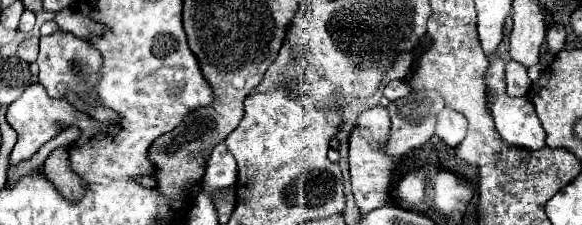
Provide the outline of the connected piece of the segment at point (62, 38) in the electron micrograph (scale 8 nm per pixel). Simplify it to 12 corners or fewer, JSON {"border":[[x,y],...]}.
{"border":[[57,30],[41,38],[39,84],[51,98],[93,98],[101,54]]}

